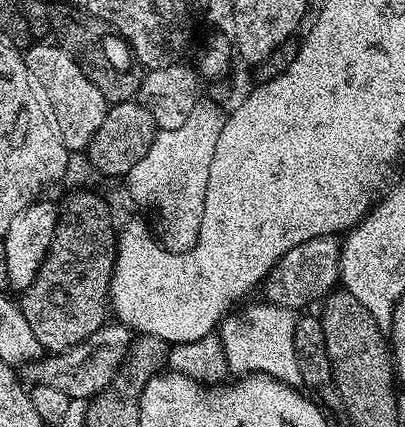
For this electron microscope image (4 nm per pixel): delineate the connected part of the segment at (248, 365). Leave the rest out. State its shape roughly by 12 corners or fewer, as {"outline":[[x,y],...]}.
{"outline":[[269,302],[221,321],[225,365],[301,387],[297,317]]}

